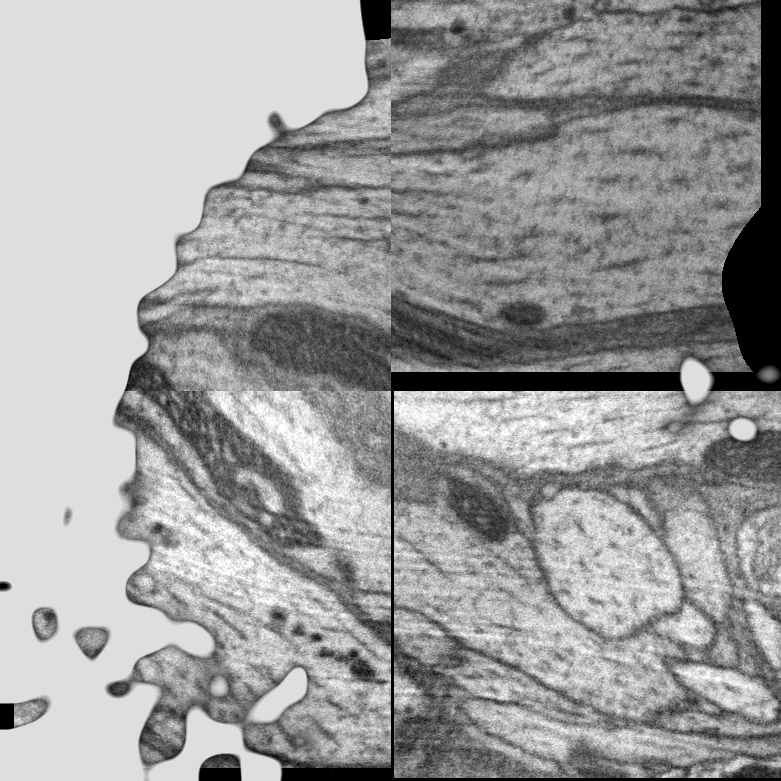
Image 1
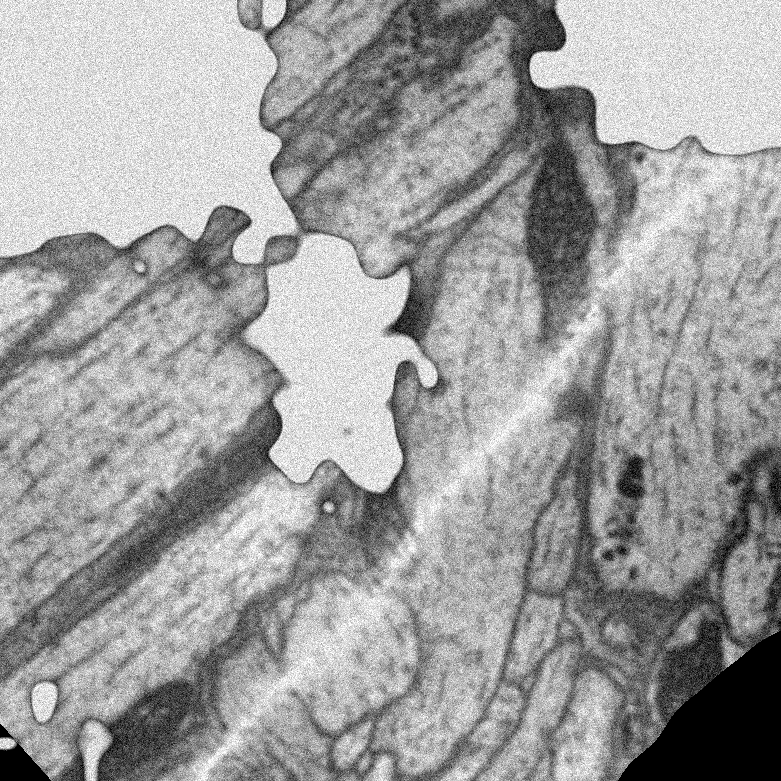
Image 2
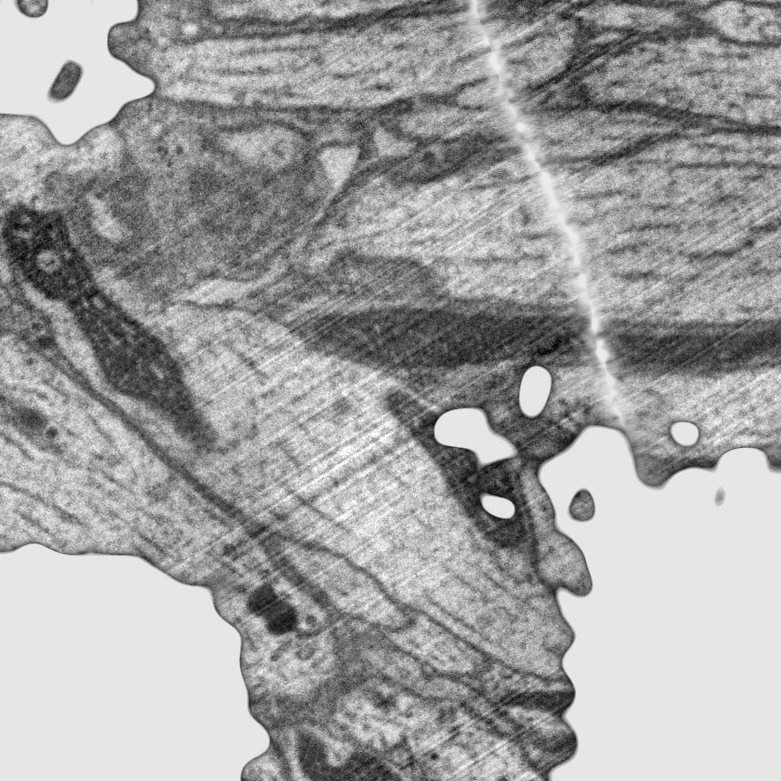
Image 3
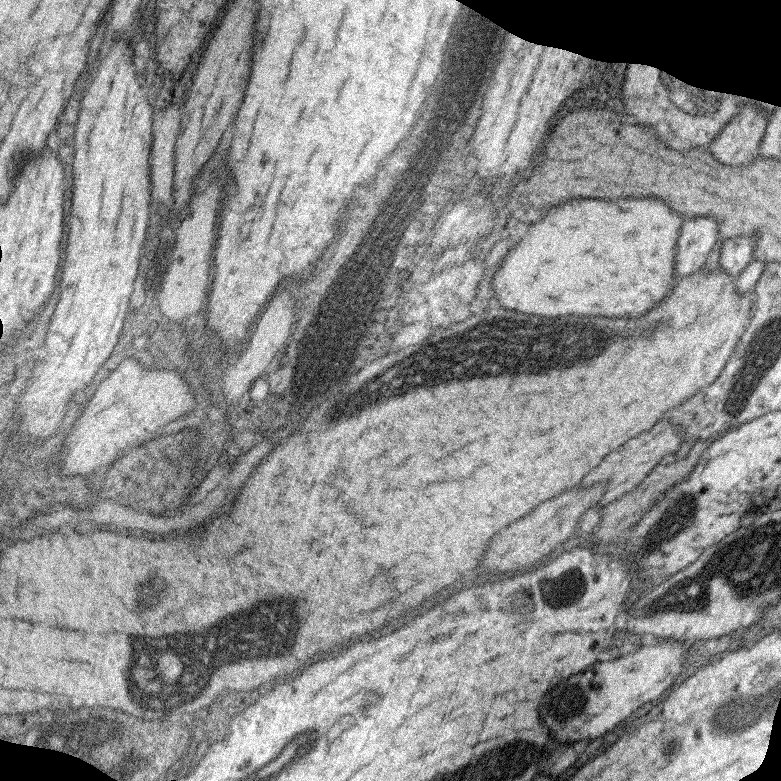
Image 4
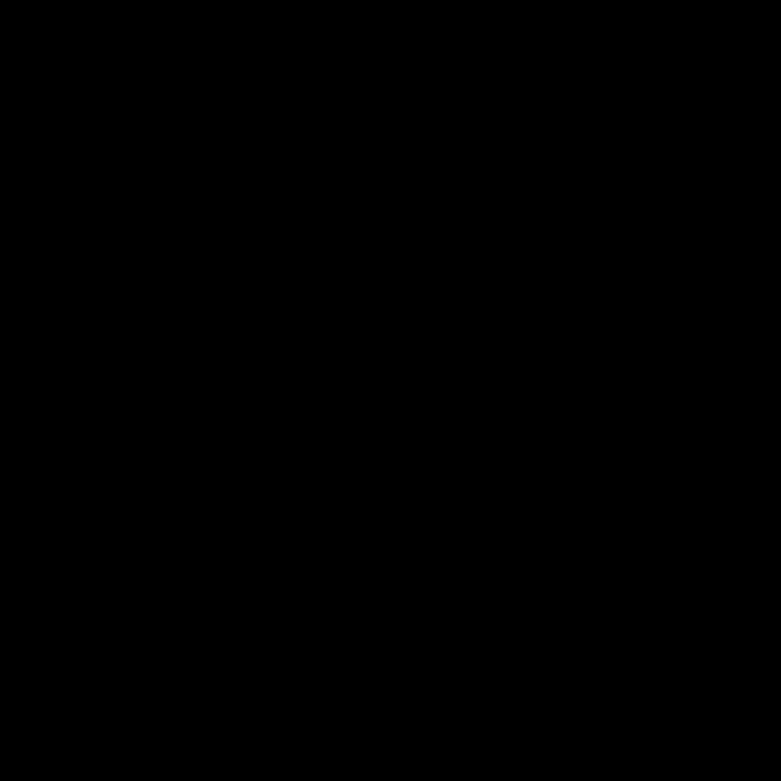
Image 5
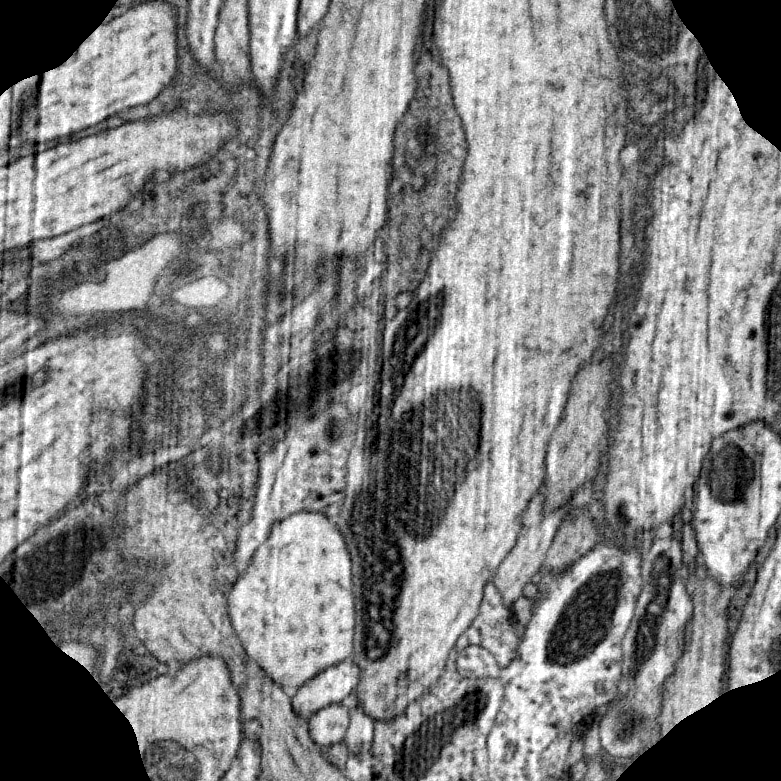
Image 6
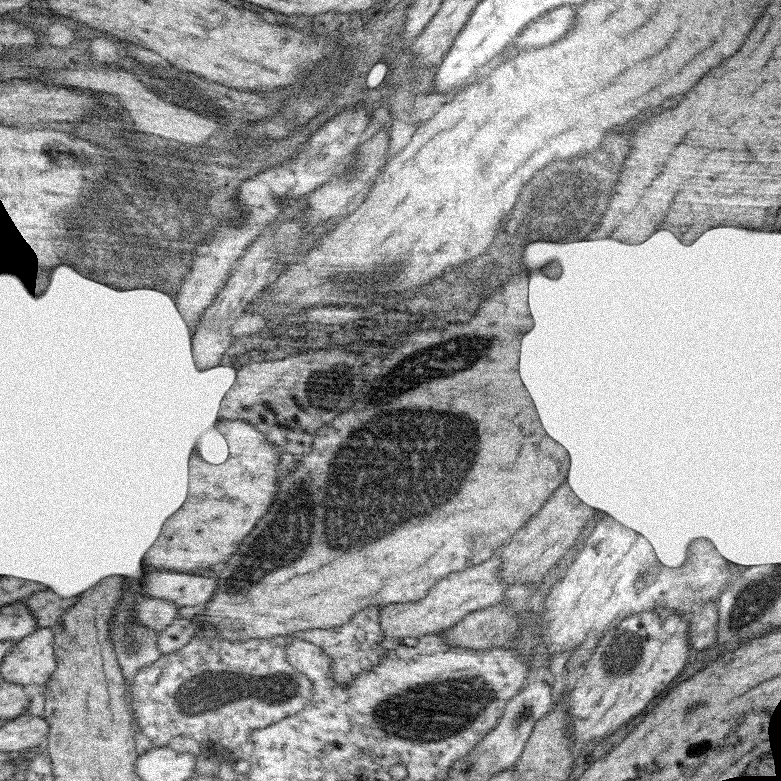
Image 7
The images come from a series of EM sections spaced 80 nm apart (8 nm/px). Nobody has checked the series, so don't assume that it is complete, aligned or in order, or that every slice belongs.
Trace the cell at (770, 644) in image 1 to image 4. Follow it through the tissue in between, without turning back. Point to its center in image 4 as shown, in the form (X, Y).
(741, 141)

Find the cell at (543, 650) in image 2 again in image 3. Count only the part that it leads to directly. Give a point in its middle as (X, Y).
(430, 643)

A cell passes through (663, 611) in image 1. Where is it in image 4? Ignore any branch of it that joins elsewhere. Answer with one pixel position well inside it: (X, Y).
(595, 259)

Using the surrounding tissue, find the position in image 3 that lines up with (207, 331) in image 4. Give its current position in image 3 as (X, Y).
(380, 204)

